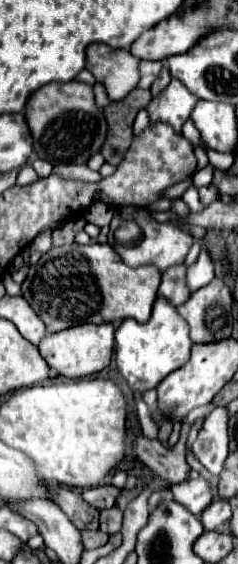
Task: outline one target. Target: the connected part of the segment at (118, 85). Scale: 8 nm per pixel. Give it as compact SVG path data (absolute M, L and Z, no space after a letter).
M101 43L87 47L85 65L99 83L105 85L111 101L123 99L129 91L139 85L139 59L135 59L127 49L111 49Z

